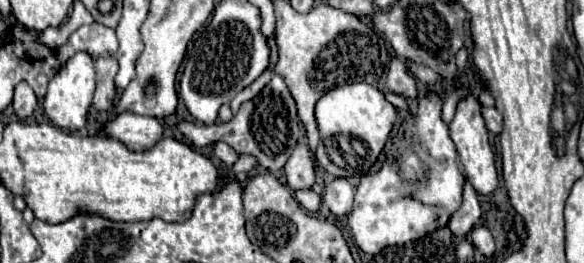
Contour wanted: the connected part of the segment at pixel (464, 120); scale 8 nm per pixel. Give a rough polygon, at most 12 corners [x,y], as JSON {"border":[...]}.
{"border":[[457,105],[449,123],[465,179],[479,195],[497,189],[481,105]]}

